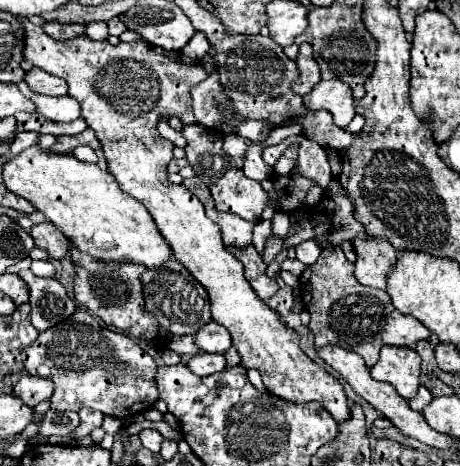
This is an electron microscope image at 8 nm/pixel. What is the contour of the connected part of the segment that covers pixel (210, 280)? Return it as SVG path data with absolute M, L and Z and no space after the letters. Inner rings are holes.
M20 18L18 22L24 26L24 58L26 58L32 66L38 66L38 68L42 68L42 70L46 70L46 72L50 72L50 74L56 74L56 76L60 76L60 78L64 78L64 80L68 82L68 94L74 96L74 98L80 102L80 106L82 106L82 118L84 118L84 120L88 122L88 126L96 132L98 140L100 140L102 146L104 146L102 150L104 150L106 160L108 160L108 170L112 172L112 176L116 178L116 182L120 184L120 188L122 188L126 194L130 194L132 198L136 198L138 202L142 202L142 204L146 206L146 210L152 214L152 218L154 218L154 222L156 222L160 234L162 234L164 240L170 244L170 248L172 248L172 256L174 256L176 260L180 260L180 262L192 272L192 276L194 276L194 278L208 290L210 306L212 306L212 318L214 318L218 324L222 324L224 328L228 328L228 332L232 334L232 346L238 350L238 354L240 354L240 358L242 358L240 364L242 364L246 370L248 370L248 368L256 368L256 370L260 370L262 380L264 380L268 392L272 392L272 394L276 394L276 396L280 396L280 398L284 398L284 400L288 400L288 402L298 402L298 404L300 404L300 402L312 402L312 400L316 400L316 402L320 402L320 404L332 414L332 418L334 418L336 422L344 422L344 420L350 416L350 408L348 408L348 400L346 400L346 394L344 394L342 384L338 382L338 378L334 378L334 376L332 376L330 372L326 372L322 366L314 364L314 362L302 352L302 348L300 348L300 334L298 334L296 330L288 328L288 326L280 320L280 314L278 314L274 308L270 308L264 300L260 300L258 294L250 288L248 280L244 278L244 268L242 268L242 264L240 264L240 262L226 250L226 246L224 246L224 242L222 242L220 226L216 226L216 222L212 222L212 220L206 218L206 214L204 214L204 206L200 204L200 200L198 200L190 190L186 190L186 186L182 186L182 184L172 184L172 182L168 180L168 168L166 168L166 166L168 166L168 162L172 160L172 148L174 148L174 146L172 146L172 142L168 142L166 138L162 138L162 136L158 134L158 130L156 130L156 122L158 122L160 116L178 116L184 124L194 124L194 122L196 122L194 112L192 112L192 88L198 86L202 80L208 78L206 70L200 66L200 60L190 60L190 58L186 58L182 52L160 50L160 48L156 48L156 46L148 46L146 42L120 42L120 44L114 46L114 44L110 44L108 40L96 42L96 40L92 40L92 38L88 38L88 36L80 36L80 38L74 38L74 40L58 42L58 40L50 38L48 34L44 34L44 30L38 28L38 26L34 26L28 18Z

